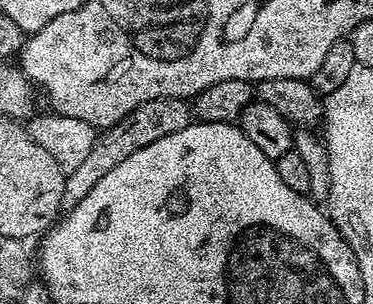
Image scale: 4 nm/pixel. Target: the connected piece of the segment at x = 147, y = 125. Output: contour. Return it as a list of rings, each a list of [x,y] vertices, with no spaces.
[[[182,98],[149,100],[145,104],[133,108],[133,112],[129,112],[129,116],[125,116],[123,121],[118,122],[115,126],[106,127],[96,137],[89,156],[85,156],[85,161],[77,164],[77,168],[73,168],[66,175],[64,203],[68,207],[73,207],[81,200],[85,200],[85,196],[89,196],[89,188],[94,188],[97,180],[101,180],[101,176],[108,174],[112,168],[117,168],[117,164],[121,164],[121,160],[125,160],[125,156],[133,156],[133,152],[141,152],[141,148],[145,148],[165,136],[173,136],[173,132],[181,132],[181,128],[191,125],[192,121],[192,107]]]

